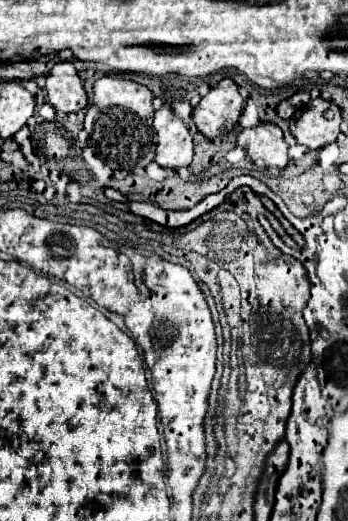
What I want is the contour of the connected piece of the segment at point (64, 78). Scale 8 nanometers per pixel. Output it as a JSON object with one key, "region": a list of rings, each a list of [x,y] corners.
{"region":[[[57,63],[45,85],[49,103],[63,113],[77,113],[87,107],[87,93],[73,63]]]}

